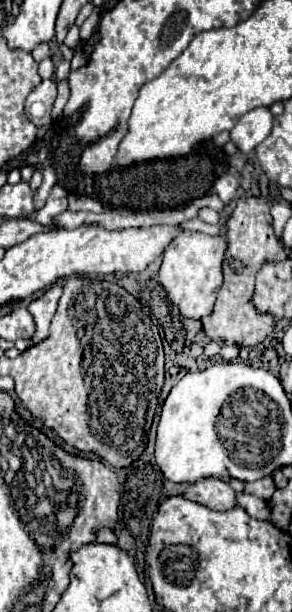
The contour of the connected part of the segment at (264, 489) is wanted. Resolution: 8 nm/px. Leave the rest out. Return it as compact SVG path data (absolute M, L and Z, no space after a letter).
M264 477L264 479L258 479L254 483L248 483L244 491L250 493L250 495L256 495L260 499L270 499L272 493L276 491L276 485L274 485L272 477Z

